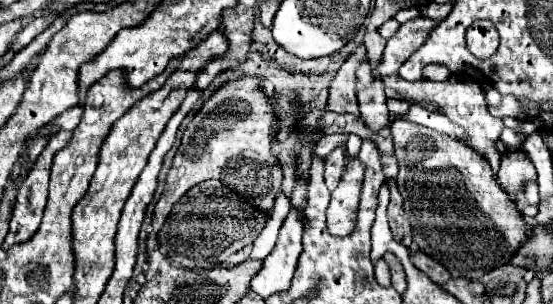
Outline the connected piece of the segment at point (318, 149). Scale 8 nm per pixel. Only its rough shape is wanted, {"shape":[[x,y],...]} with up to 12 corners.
{"shape":[[327,134],[315,146],[315,156],[325,160],[347,142],[349,134]]}

